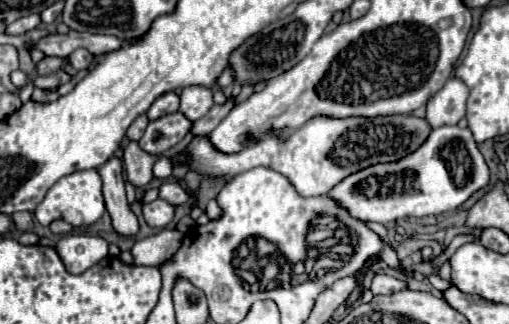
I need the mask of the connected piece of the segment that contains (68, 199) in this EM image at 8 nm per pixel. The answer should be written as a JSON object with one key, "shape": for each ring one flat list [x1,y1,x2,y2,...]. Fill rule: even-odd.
{"shape":[[83,170,83,172,63,176,57,184,51,186,51,190,43,198,43,202,35,208,33,216,43,226,47,226,55,218,63,218,71,226,89,226,89,224,97,222,105,212,101,186,103,184,101,184,101,176,99,176,97,170]]}

